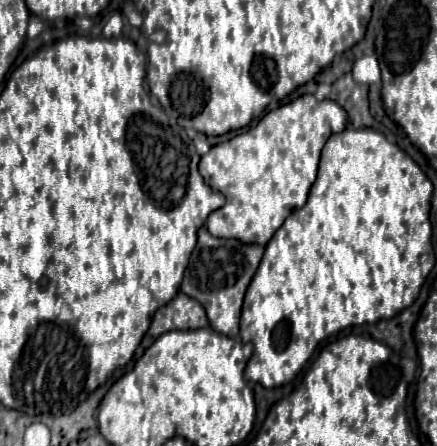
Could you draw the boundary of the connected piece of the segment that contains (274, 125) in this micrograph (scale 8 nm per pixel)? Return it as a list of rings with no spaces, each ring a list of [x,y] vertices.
[[[302,94],[296,100],[270,110],[254,128],[212,146],[210,152],[200,158],[198,168],[208,186],[226,196],[226,204],[206,218],[208,232],[218,238],[236,238],[240,242],[266,246],[268,238],[272,238],[272,234],[282,226],[284,218],[288,218],[296,206],[304,206],[308,190],[316,180],[320,150],[328,140],[328,134],[344,130],[346,122],[346,112],[334,100],[316,100],[312,94]]]

